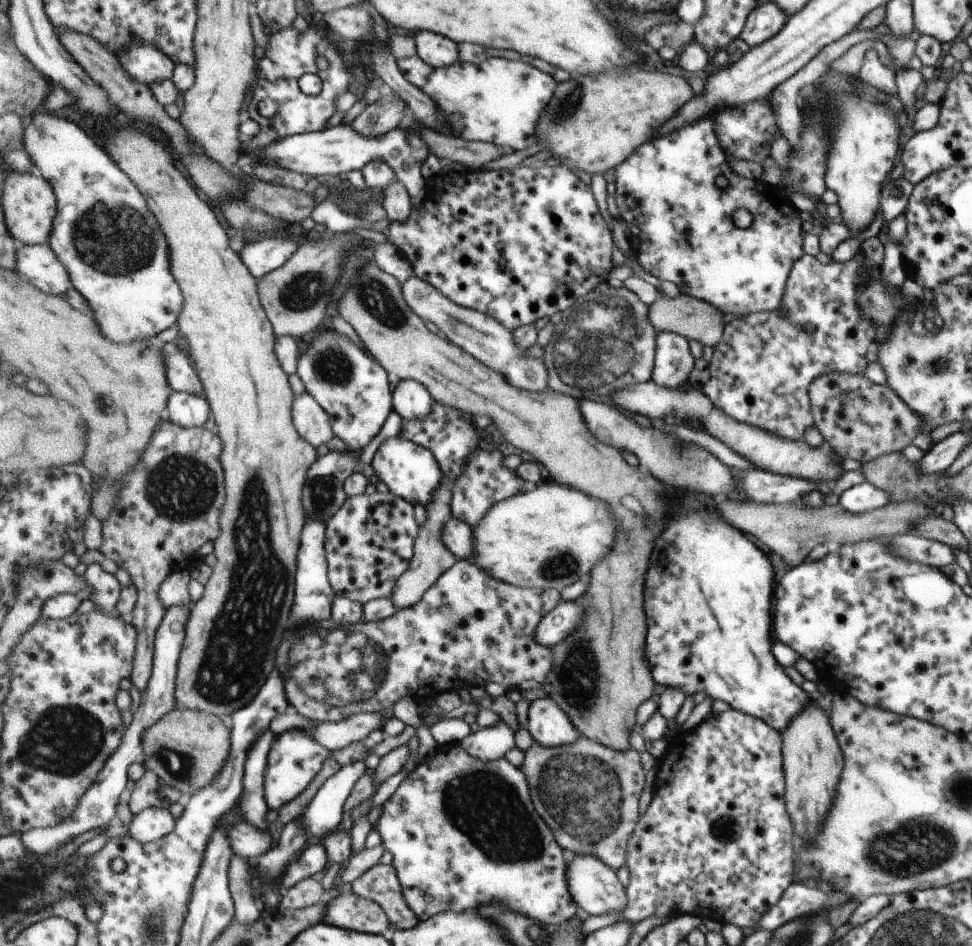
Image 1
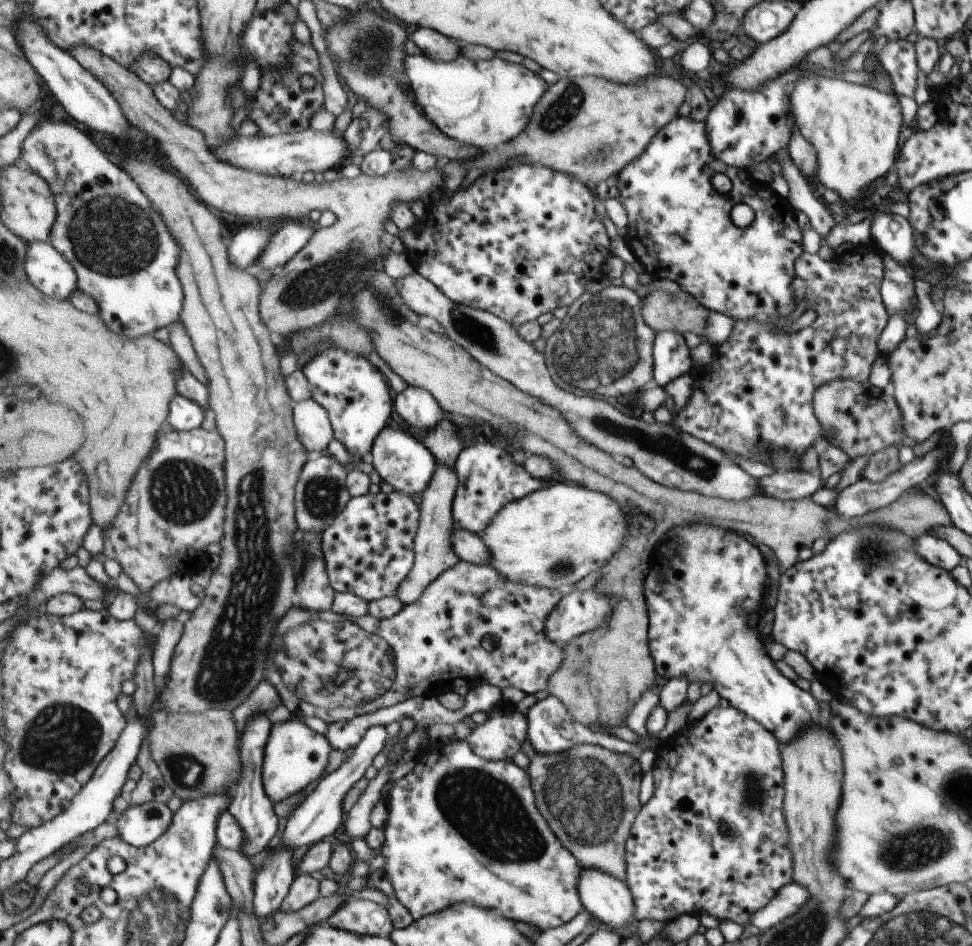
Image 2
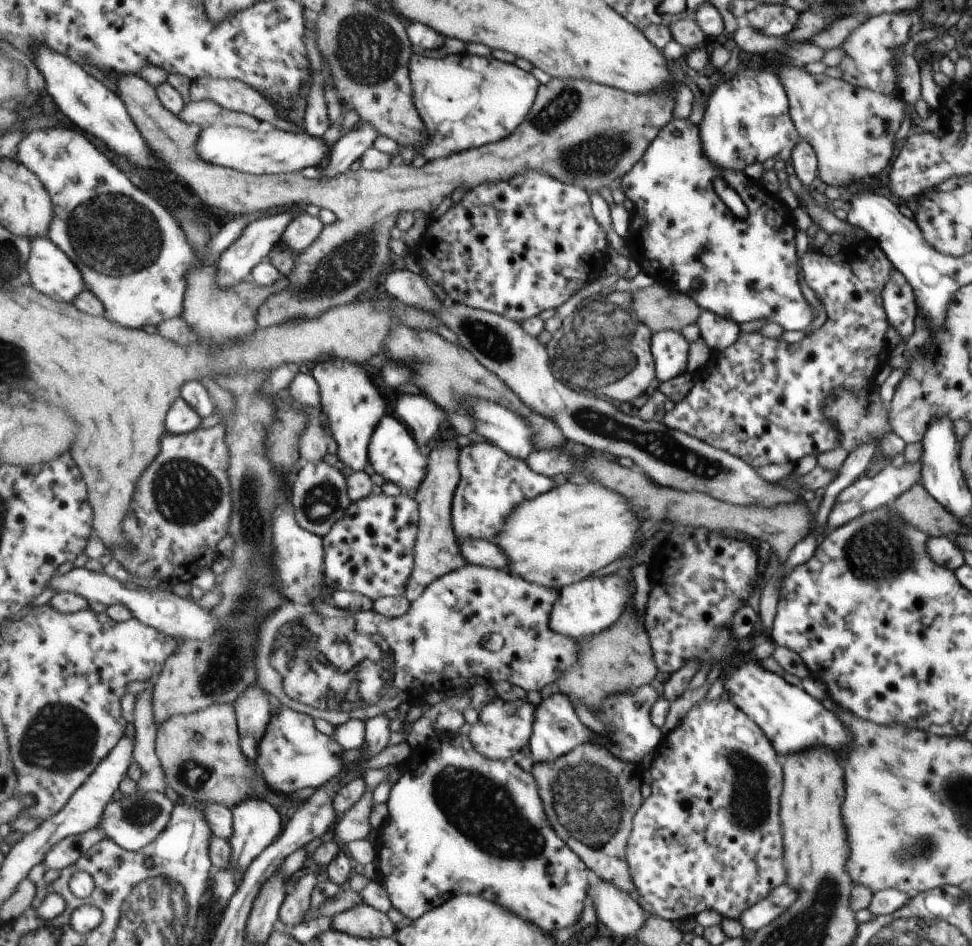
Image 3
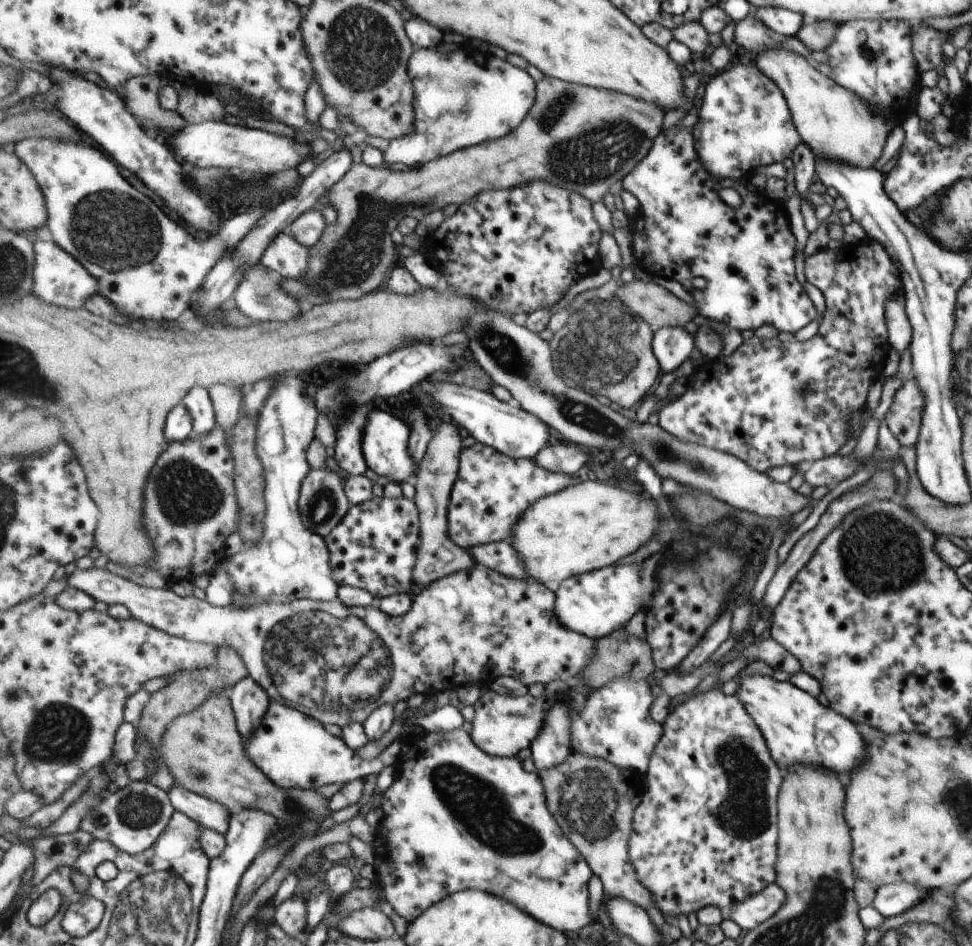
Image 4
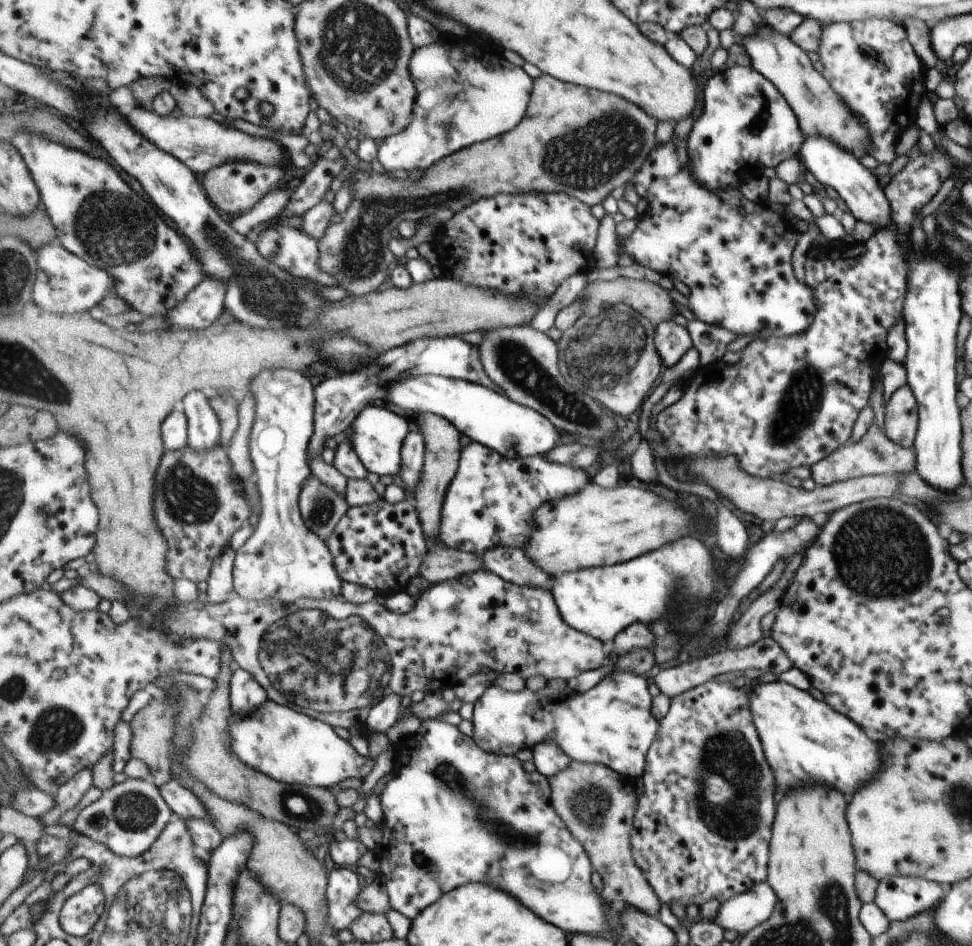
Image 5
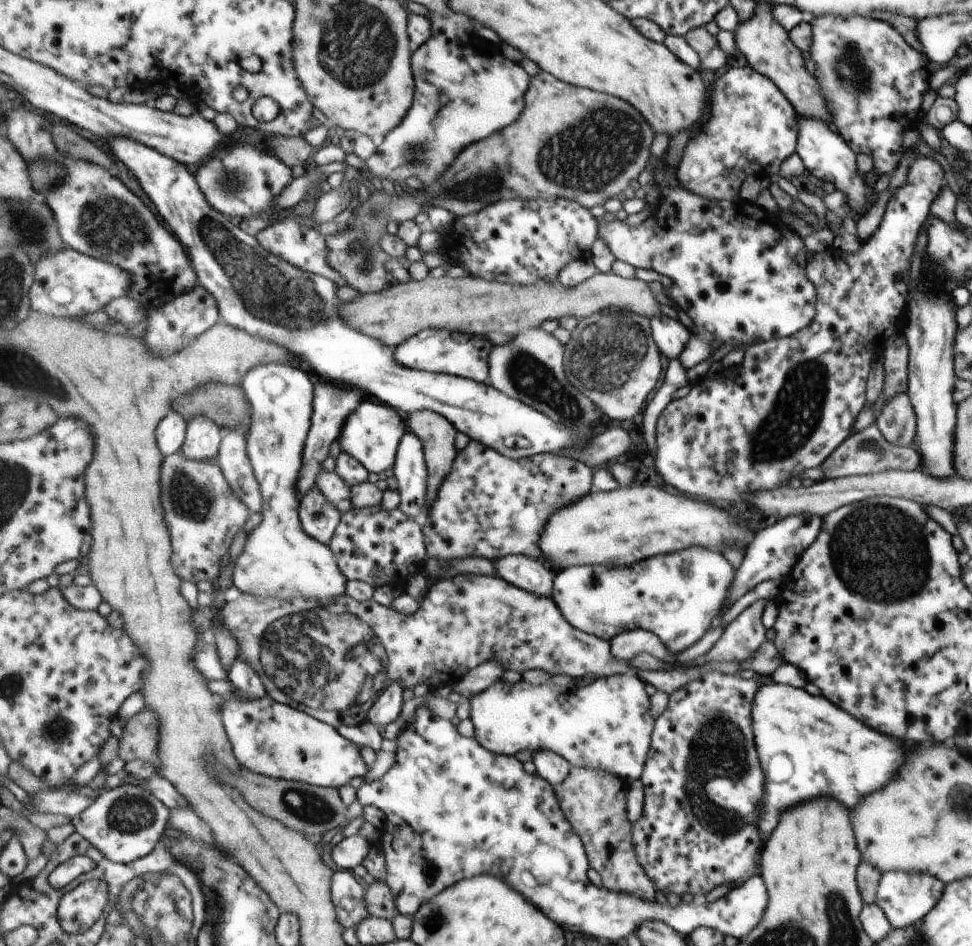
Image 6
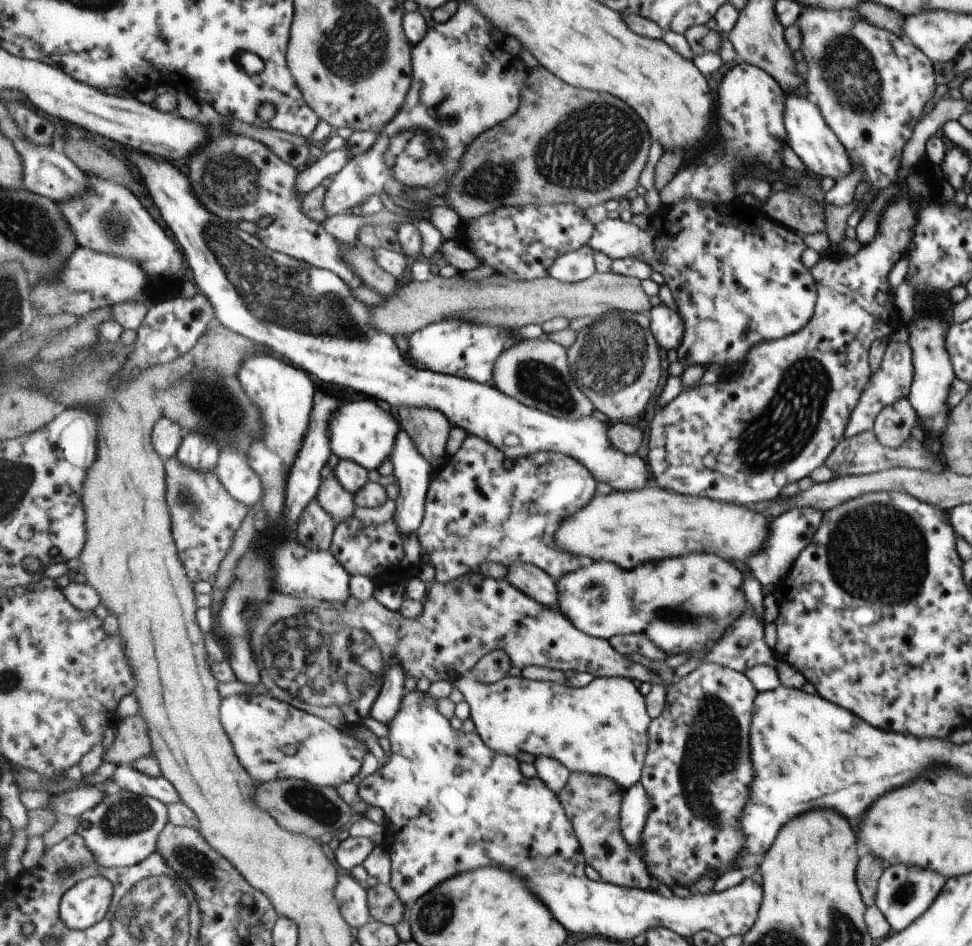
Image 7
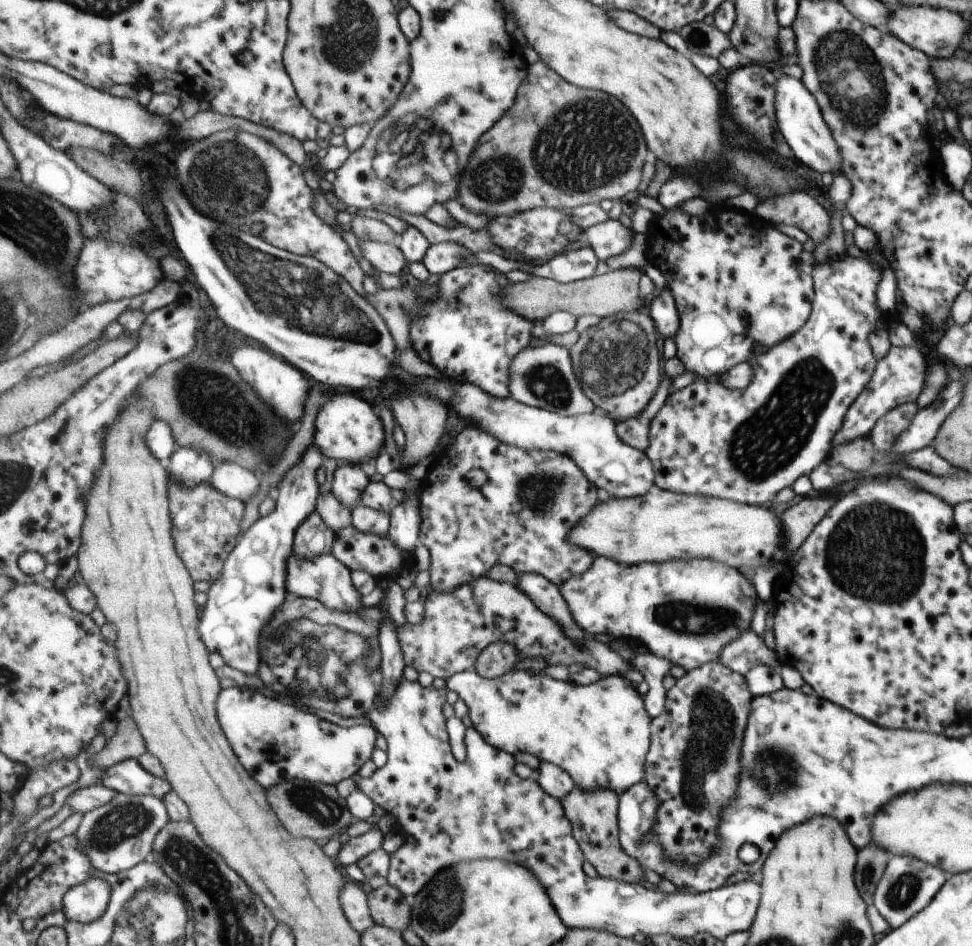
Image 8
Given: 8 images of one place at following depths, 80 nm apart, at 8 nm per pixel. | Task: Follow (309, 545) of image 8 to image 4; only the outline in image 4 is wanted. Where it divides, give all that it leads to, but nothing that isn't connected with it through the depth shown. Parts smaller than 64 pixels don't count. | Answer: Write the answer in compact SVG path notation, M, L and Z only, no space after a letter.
M311 468L300 490L300 513L305 526L323 538L329 536L352 505L345 487L346 481L339 474Z

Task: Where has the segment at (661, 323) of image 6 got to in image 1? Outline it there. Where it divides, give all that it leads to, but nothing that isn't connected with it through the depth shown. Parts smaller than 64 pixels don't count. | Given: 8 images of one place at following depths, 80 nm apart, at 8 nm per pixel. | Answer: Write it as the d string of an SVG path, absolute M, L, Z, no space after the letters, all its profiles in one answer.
M667 331L657 334L657 370L653 370L651 380L660 387L679 389L688 385L687 376L693 370L693 356L684 336Z

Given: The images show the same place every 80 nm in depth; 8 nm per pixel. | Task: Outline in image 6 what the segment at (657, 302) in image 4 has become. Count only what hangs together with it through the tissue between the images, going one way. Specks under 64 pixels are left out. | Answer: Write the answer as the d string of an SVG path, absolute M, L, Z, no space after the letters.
M610 272L598 273L576 288L567 288L559 280L522 286L472 276L428 276L422 281L394 282L381 293L363 295L355 301L343 303L340 316L349 322L349 327L365 330L365 335L387 342L395 348L429 328L483 335L488 332L523 333L541 327L545 320L560 321L565 316L575 316L581 320L593 314L601 314L607 309L631 310L646 318L661 312L647 282L637 278L621 278Z

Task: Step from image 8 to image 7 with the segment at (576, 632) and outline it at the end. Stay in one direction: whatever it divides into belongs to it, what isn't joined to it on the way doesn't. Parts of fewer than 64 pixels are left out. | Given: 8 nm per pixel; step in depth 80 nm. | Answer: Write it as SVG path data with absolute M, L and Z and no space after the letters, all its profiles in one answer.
M513 561L507 570L506 580L537 599L537 602L554 609L560 608L557 581L548 572L527 561Z

